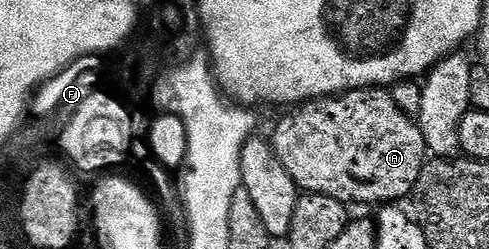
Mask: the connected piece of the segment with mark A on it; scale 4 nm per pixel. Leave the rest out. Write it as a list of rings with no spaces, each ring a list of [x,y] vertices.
[[[363,89],[360,91],[344,91],[337,97],[327,97],[316,99],[305,104],[304,109],[298,109],[295,115],[286,115],[274,127],[274,137],[272,136],[273,148],[278,157],[283,161],[285,169],[294,179],[295,184],[303,192],[316,195],[327,195],[333,199],[338,199],[347,205],[354,203],[378,203],[377,205],[394,205],[402,199],[418,183],[418,178],[422,175],[422,166],[426,163],[428,148],[426,138],[422,135],[422,128],[418,126],[413,118],[410,119],[398,108],[396,100],[390,96],[391,92],[386,89]]]

